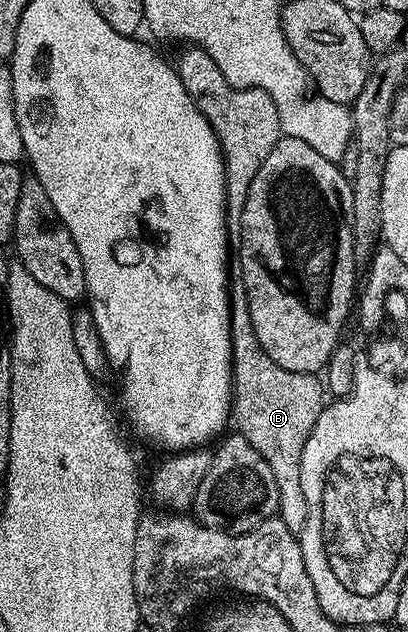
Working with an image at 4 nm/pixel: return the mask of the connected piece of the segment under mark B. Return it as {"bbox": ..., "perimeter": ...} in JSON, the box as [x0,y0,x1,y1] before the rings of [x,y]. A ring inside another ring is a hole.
{"bbox":[230,287,324,535],"perimeter":[[[241,287],[231,288],[230,291],[230,338],[232,339],[232,421],[237,432],[244,435],[244,439],[248,439],[248,443],[252,443],[252,447],[256,447],[256,451],[260,451],[260,455],[264,455],[264,463],[268,463],[268,468],[272,470],[272,475],[276,479],[276,491],[278,492],[278,511],[277,520],[284,524],[294,532],[295,535],[301,534],[304,527],[304,519],[308,519],[308,503],[304,500],[304,487],[300,487],[300,459],[304,455],[304,443],[308,443],[308,435],[312,435],[312,427],[316,427],[316,419],[320,419],[324,408],[324,385],[321,380],[313,373],[297,373],[296,371],[288,371],[284,367],[280,367],[276,362],[268,356],[260,347],[260,343],[254,334],[252,327],[252,315],[248,311],[248,299],[246,298],[246,290]]]}

